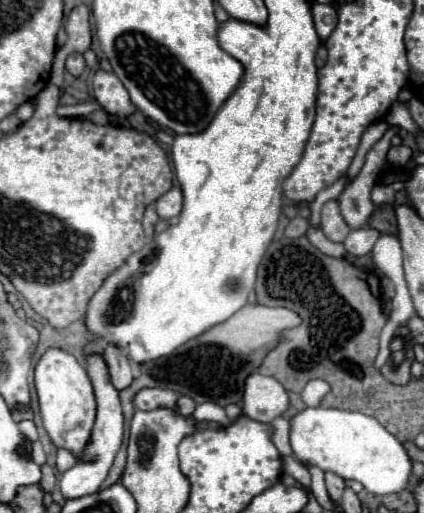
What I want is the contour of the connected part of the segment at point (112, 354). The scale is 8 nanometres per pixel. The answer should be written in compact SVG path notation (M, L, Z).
M109 345L105 349L105 361L109 367L109 375L111 375L111 383L115 385L117 391L127 389L133 381L133 373L131 373L131 361L125 357L125 353L121 353L121 349L113 349L113 345Z

